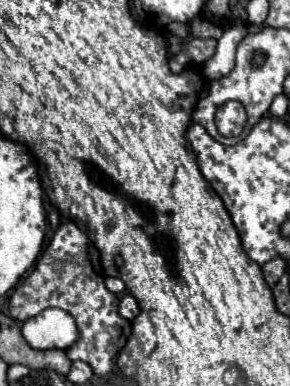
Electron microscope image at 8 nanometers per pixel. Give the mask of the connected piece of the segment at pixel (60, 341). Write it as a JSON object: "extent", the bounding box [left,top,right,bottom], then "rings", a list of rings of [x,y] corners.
{"extent":[22,307,78,349],"rings":[[[50,307],[28,319],[22,335],[34,349],[68,349],[78,339],[78,329],[68,311]]]}

